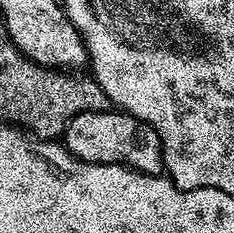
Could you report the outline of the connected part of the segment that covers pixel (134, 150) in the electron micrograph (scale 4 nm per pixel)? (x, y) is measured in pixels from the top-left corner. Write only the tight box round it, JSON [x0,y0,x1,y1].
[63,109,163,175]

